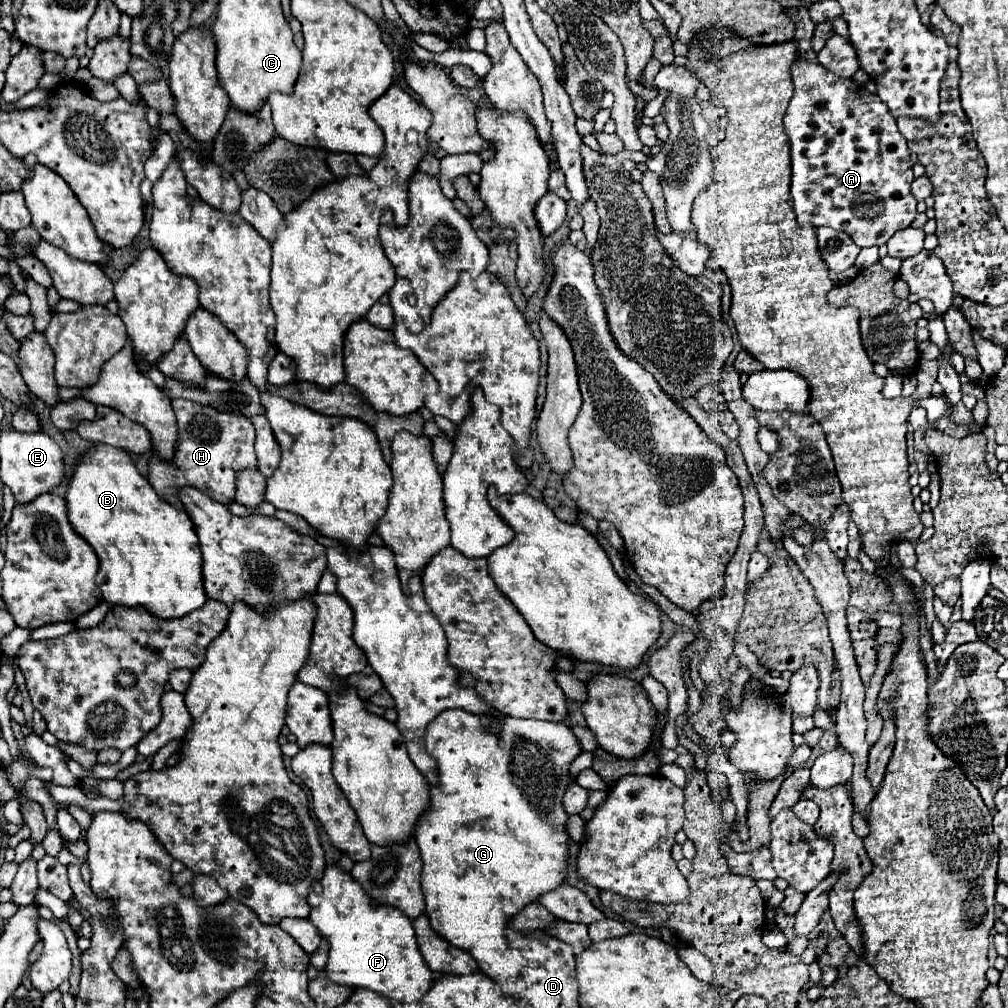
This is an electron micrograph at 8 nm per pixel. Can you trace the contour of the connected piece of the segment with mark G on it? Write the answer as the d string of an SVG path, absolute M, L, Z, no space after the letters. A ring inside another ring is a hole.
M464 709L442 711L426 731L426 749L438 763L438 783L428 783L430 807L416 823L416 843L424 861L422 891L432 929L448 943L468 951L480 969L504 985L504 993L524 991L522 981L514 981L526 959L510 949L504 937L506 923L524 905L564 881L568 833L564 823L568 815L562 807L562 795L568 785L570 763L582 753L574 733L564 723L502 717L500 731L490 731L492 717L466 713Z

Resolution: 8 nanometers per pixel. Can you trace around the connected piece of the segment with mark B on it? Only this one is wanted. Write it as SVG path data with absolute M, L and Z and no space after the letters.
M92 443L92 447L78 457L66 489L66 511L76 533L92 545L100 559L96 585L100 587L106 603L124 607L142 605L162 619L184 617L206 603L202 583L202 551L190 517L156 495L150 483L134 467L126 449Z

